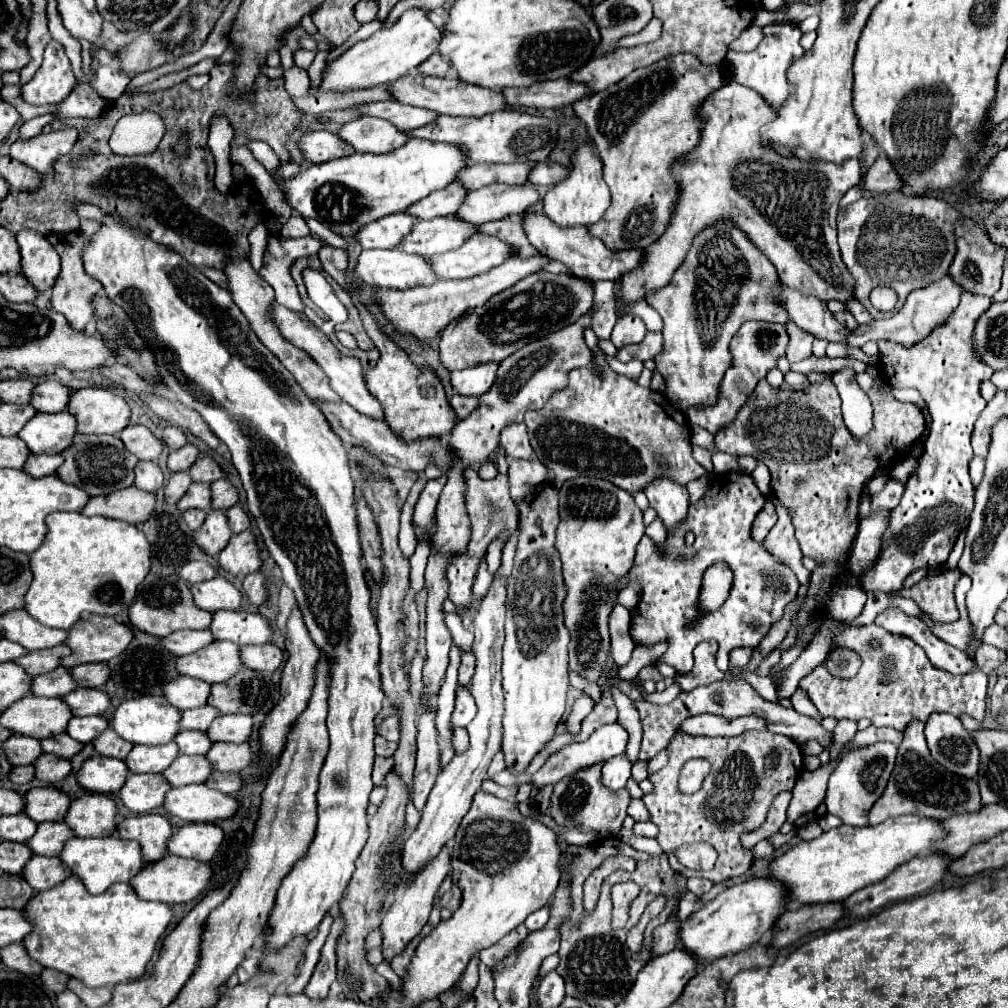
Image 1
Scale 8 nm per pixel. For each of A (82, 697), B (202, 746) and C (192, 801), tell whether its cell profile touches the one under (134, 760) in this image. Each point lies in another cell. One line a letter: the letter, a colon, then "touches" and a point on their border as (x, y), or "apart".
A: apart
B: touches (177, 747)
C: apart

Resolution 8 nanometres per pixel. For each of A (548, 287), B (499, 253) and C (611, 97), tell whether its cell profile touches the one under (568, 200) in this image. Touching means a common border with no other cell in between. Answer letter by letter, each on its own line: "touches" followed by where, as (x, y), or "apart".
A: apart
B: apart
C: touches (603, 179)

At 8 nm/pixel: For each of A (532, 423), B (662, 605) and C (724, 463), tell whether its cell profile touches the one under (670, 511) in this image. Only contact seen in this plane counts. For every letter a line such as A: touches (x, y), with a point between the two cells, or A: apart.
A: touches (664, 474)
B: touches (681, 520)
C: apart

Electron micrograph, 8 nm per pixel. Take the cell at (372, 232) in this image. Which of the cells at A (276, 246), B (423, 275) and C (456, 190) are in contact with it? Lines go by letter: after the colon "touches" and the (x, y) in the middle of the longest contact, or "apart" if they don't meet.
A: apart
B: touches (379, 248)
C: touches (411, 215)

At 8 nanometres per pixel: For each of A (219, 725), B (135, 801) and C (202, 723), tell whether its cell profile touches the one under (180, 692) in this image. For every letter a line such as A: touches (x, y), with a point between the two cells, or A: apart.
A: apart
B: apart
C: touches (195, 707)

